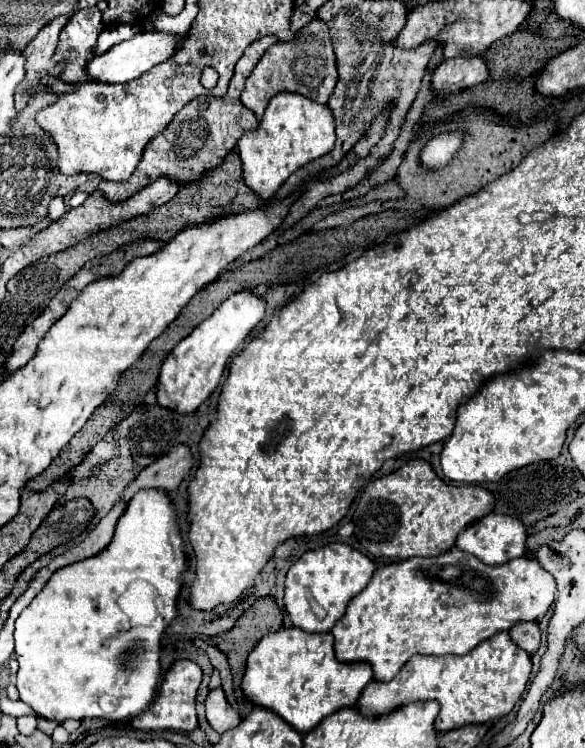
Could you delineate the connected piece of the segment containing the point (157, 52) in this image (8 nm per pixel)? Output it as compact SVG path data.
M152 30L152 32L138 32L134 38L130 40L124 40L116 46L112 46L108 52L96 56L86 72L92 80L98 80L98 82L110 82L110 84L118 84L118 82L130 82L138 76L142 76L144 72L148 72L150 68L154 68L156 64L162 64L164 60L170 60L182 46L184 46L184 40L186 36L174 36L174 34L168 34L168 32L158 32L158 30Z

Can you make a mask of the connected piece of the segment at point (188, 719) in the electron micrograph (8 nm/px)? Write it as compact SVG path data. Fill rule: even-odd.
M176 660L170 670L164 674L164 680L158 688L158 696L154 704L150 704L148 710L142 712L142 716L132 718L132 728L142 730L180 730L180 732L192 732L198 726L196 720L196 692L202 682L202 670L198 664L190 660Z

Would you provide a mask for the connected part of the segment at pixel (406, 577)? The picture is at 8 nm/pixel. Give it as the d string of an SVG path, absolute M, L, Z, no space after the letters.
M454 548L434 558L392 562L376 568L368 586L348 604L346 614L332 628L336 660L368 662L374 672L374 680L388 682L414 654L462 656L496 632L508 632L518 622L536 622L550 610L554 598L556 582L536 558L522 556L502 566L486 566L472 554Z

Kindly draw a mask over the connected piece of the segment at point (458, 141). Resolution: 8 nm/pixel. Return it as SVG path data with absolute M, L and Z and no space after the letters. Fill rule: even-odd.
M450 132L450 134L440 134L436 138L432 138L420 154L420 162L424 168L442 168L446 166L452 156L458 152L458 148L462 146L464 134L462 132Z

